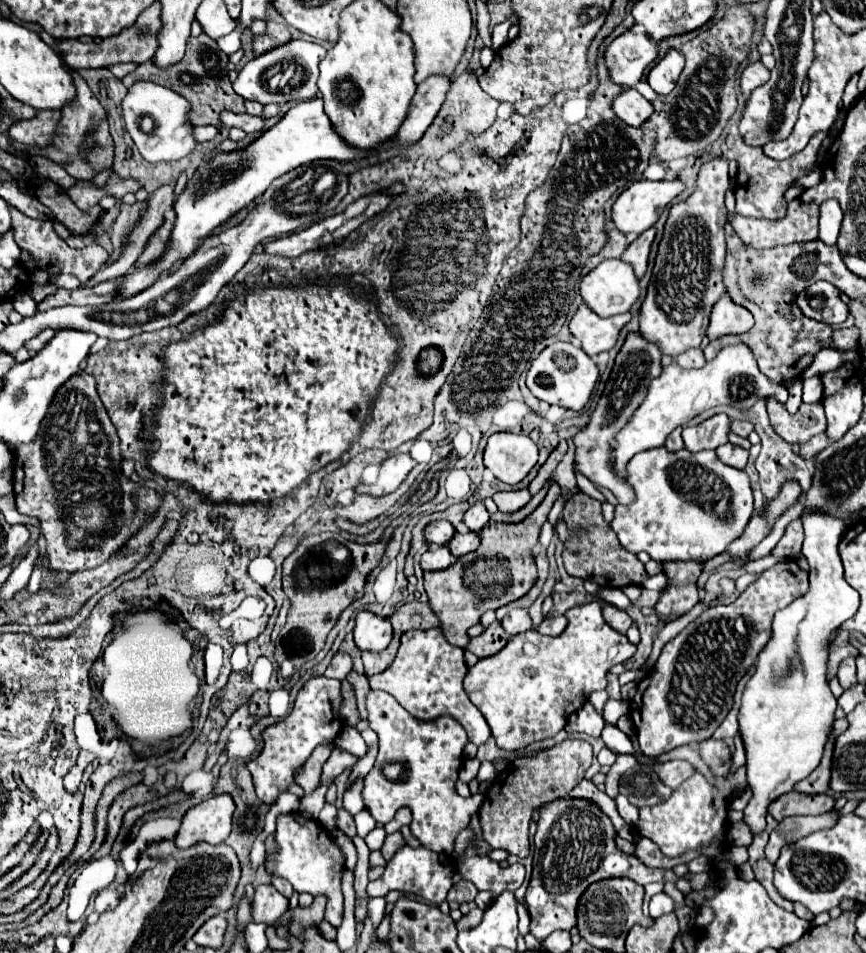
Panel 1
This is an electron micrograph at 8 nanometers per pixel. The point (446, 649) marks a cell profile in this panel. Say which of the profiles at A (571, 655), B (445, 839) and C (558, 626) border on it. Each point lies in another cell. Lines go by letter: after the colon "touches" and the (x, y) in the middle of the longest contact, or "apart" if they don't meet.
A: touches (473, 703)
B: touches (420, 719)
C: apart

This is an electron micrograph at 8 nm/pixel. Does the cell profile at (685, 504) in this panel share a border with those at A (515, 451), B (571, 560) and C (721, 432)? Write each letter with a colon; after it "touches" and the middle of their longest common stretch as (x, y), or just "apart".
A: apart
B: touches (619, 542)
C: touches (699, 450)

